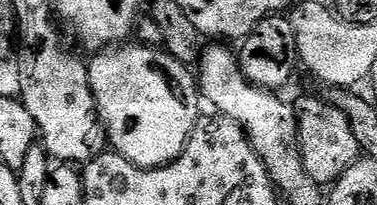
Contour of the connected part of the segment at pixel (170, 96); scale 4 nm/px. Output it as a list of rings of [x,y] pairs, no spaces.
[[[120,44],[94,55],[87,67],[91,91],[99,109],[101,125],[107,130],[110,149],[143,170],[167,166],[183,151],[187,138],[201,117],[201,95],[197,89],[197,78],[186,65],[178,62],[166,49]]]

